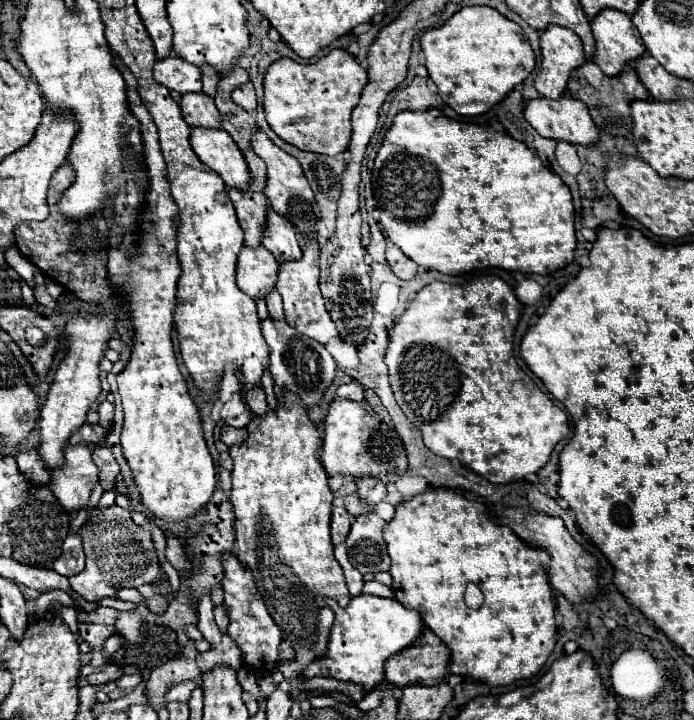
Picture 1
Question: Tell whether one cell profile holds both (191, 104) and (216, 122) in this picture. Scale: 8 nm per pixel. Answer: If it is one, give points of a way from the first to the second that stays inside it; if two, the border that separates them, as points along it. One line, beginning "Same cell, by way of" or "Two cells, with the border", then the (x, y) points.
Same cell, by way of (195, 100), (202, 107)

